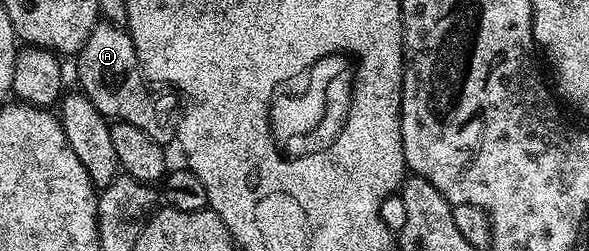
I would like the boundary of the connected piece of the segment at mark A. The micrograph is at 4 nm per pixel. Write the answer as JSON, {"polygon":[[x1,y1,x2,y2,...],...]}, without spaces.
{"polygon":[[100,21,95,24,95,28,89,33,89,37,85,41,85,45,83,48,77,52,77,60,79,59,79,64,76,65,75,71,79,74,79,83,81,86,82,94,86,95,87,100,95,106,97,110,100,111,102,115,104,115,108,120,118,121,121,123,128,123,129,125,136,126,137,129,141,129,145,132,151,133,154,132,154,127,158,125,159,119,155,116,155,103,151,100,151,95,147,92,148,84,145,82,143,78,143,72,139,69,139,62,137,61,137,57,135,56,135,50,133,49,133,41,131,40,131,36,127,34,126,30,122,26,114,27,111,23,106,23,106,21]]}

